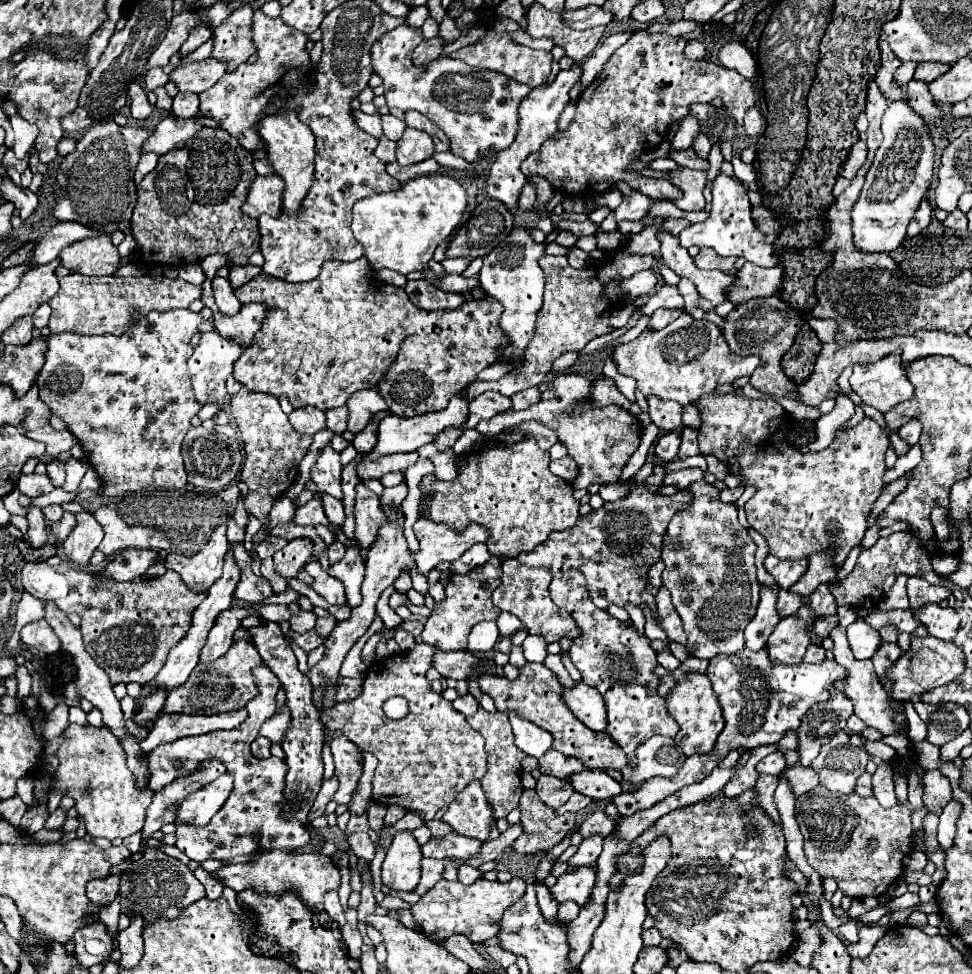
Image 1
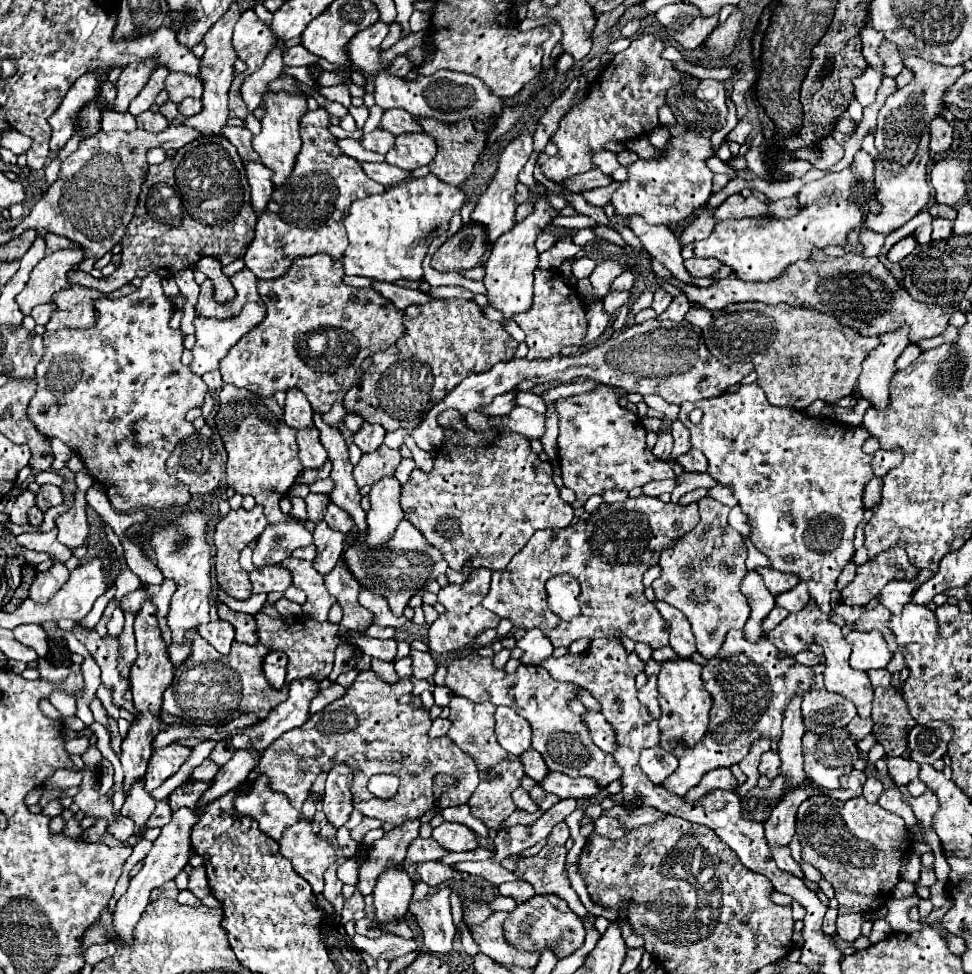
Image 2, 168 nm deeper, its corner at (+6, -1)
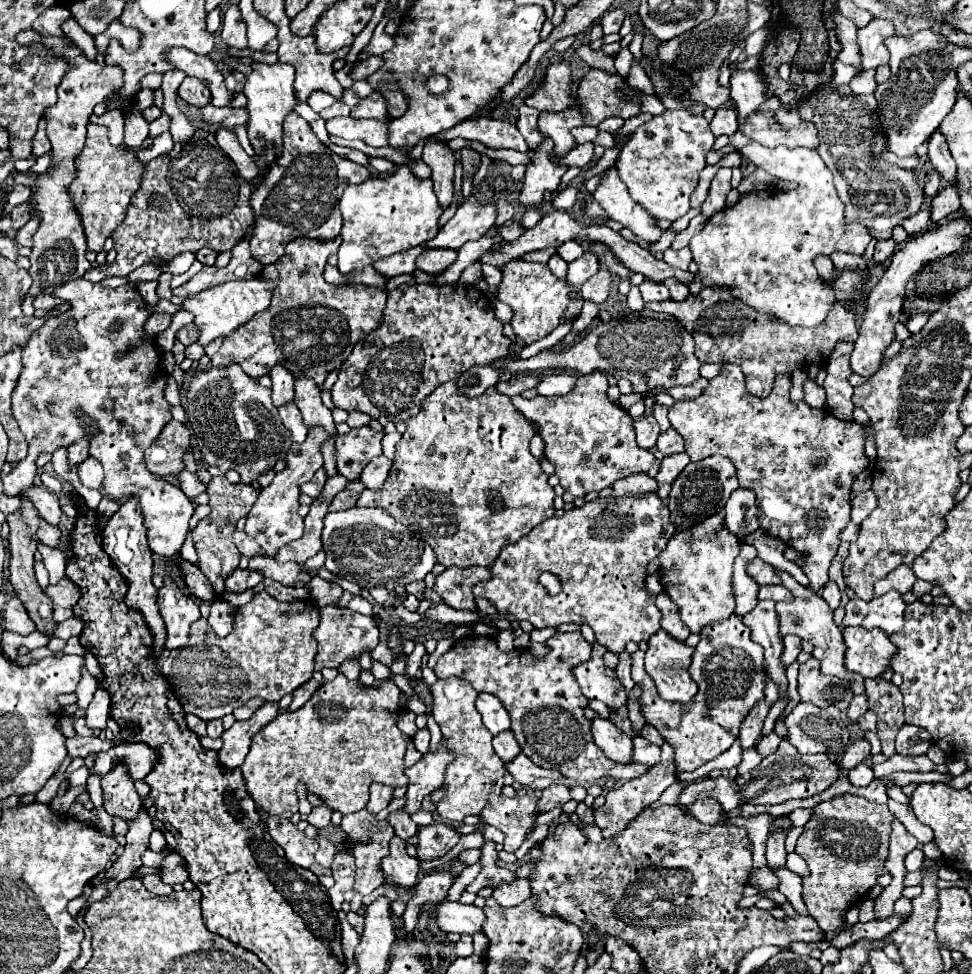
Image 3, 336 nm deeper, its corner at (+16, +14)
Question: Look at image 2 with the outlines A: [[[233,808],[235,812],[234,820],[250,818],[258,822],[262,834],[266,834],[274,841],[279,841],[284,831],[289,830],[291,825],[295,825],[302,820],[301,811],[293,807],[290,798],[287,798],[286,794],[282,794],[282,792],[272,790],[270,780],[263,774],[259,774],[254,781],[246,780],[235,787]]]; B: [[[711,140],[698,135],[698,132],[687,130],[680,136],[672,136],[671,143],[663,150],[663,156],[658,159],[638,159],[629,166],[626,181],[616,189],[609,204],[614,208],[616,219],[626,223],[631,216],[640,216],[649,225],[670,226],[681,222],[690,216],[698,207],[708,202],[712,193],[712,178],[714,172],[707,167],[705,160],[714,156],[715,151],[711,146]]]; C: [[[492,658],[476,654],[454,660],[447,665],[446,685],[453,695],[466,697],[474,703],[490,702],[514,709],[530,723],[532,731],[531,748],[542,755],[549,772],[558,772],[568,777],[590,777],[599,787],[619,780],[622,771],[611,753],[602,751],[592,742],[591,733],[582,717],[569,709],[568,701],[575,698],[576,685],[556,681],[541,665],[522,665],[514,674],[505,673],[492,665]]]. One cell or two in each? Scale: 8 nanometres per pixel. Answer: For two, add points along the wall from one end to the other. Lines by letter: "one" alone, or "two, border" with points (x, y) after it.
A: one
B: one
C: one

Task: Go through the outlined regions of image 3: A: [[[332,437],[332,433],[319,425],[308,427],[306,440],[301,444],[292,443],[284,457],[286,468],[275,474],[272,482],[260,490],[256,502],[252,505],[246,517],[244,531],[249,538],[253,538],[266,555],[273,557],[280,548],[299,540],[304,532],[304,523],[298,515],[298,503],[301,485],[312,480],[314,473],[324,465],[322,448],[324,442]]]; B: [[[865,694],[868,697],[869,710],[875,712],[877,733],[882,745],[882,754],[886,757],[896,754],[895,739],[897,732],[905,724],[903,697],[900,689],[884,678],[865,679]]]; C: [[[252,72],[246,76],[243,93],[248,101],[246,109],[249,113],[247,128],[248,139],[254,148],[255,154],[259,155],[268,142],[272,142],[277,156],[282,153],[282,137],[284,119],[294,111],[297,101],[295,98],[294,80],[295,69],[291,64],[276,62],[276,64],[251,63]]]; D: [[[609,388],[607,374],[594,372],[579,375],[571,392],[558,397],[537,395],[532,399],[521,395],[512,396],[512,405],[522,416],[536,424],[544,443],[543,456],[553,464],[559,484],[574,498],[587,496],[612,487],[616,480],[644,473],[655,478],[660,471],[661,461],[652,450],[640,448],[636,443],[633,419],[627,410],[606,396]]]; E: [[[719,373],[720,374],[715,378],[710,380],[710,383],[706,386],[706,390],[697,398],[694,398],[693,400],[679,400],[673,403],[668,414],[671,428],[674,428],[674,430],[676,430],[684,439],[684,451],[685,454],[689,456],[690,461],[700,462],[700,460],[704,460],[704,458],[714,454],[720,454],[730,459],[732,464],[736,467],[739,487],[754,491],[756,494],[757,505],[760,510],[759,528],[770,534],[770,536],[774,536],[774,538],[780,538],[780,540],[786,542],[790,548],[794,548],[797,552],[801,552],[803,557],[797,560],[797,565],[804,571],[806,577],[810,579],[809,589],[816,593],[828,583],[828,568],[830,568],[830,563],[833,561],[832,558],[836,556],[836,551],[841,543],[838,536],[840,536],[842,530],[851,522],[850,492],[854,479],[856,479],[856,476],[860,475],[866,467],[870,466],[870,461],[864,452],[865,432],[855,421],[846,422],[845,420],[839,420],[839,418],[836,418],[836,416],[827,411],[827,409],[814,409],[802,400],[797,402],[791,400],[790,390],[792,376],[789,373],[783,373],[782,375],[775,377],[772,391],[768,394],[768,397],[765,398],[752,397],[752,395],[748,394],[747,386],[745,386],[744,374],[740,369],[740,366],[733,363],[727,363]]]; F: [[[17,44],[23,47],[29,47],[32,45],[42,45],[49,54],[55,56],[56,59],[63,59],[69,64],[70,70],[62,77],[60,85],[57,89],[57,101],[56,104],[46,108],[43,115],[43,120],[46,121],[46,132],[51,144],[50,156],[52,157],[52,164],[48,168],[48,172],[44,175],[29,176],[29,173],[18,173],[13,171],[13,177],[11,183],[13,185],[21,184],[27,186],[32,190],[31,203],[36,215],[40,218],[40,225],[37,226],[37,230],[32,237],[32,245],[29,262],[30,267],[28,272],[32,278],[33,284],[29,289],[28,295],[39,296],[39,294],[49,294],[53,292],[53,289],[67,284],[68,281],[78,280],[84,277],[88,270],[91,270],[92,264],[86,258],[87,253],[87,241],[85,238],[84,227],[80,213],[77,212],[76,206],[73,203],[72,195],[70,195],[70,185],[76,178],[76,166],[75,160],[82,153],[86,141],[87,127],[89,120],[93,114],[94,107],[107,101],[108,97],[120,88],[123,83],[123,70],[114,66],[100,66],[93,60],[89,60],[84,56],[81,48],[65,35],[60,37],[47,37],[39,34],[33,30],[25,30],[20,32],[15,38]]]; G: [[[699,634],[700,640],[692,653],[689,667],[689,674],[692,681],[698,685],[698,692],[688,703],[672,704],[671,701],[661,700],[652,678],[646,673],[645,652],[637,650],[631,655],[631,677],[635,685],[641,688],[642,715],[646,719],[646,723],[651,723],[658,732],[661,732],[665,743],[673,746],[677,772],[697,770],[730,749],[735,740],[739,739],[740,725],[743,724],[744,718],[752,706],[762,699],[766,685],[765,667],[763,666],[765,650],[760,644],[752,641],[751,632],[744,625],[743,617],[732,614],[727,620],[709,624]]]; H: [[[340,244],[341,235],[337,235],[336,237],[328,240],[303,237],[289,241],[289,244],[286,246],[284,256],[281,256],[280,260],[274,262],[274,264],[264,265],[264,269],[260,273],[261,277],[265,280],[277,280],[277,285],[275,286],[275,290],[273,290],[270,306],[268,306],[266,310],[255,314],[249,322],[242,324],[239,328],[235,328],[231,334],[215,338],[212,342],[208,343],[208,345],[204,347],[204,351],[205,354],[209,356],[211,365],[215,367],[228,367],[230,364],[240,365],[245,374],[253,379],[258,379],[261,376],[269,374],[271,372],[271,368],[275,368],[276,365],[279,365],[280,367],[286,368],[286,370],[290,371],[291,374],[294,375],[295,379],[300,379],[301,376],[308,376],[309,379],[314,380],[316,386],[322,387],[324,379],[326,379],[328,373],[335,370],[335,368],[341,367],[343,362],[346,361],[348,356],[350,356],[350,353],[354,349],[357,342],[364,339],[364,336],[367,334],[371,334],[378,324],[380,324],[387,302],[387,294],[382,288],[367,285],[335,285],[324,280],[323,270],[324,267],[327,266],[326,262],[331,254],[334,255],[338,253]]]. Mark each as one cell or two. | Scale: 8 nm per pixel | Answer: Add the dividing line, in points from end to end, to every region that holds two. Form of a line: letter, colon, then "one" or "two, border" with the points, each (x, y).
A: one
B: one
C: one
D: one
E: one
F: one
G: one
H: one

